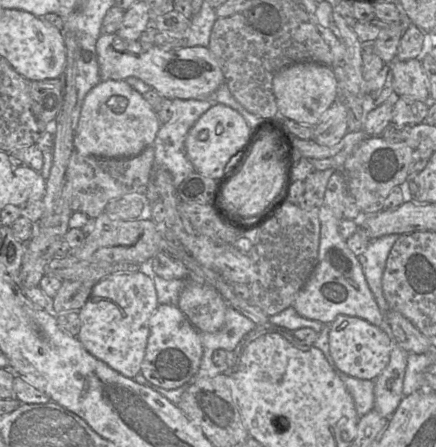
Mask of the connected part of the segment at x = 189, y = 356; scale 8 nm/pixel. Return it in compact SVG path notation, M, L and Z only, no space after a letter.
M158 305L151 318L142 374L150 383L166 390L179 388L198 372L203 357L199 331L187 320L176 305Z

